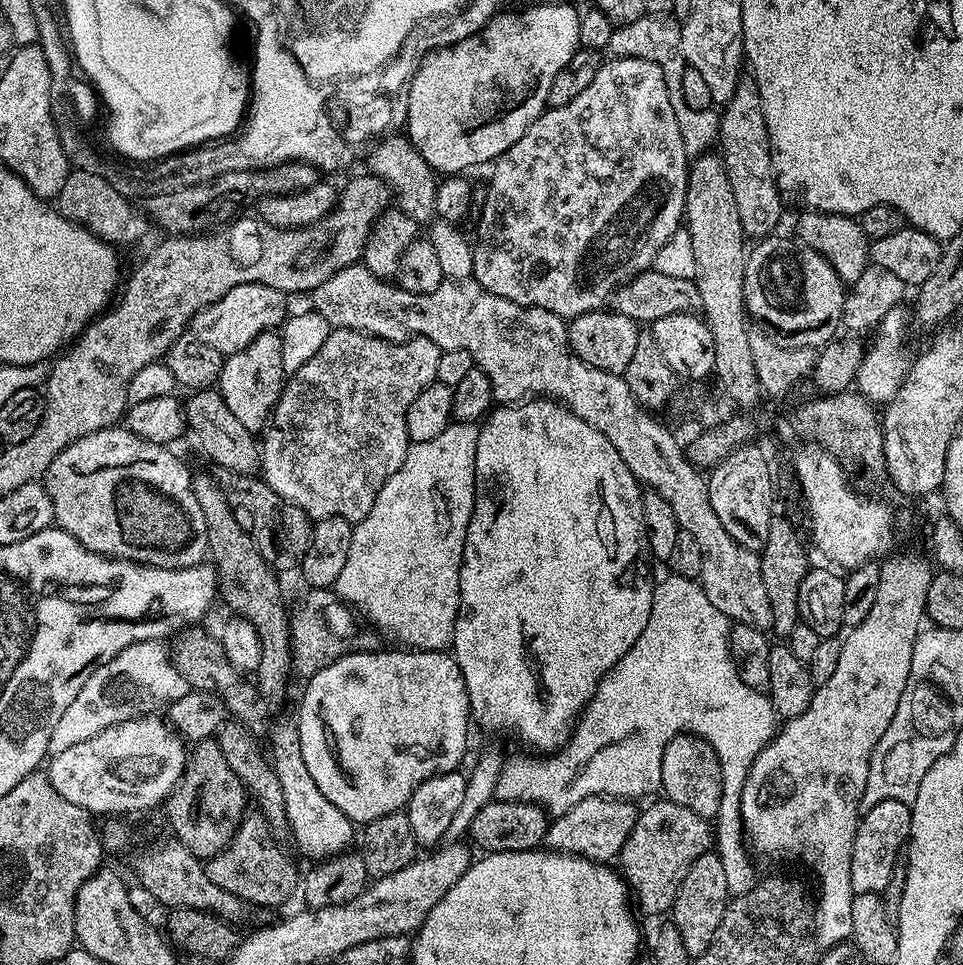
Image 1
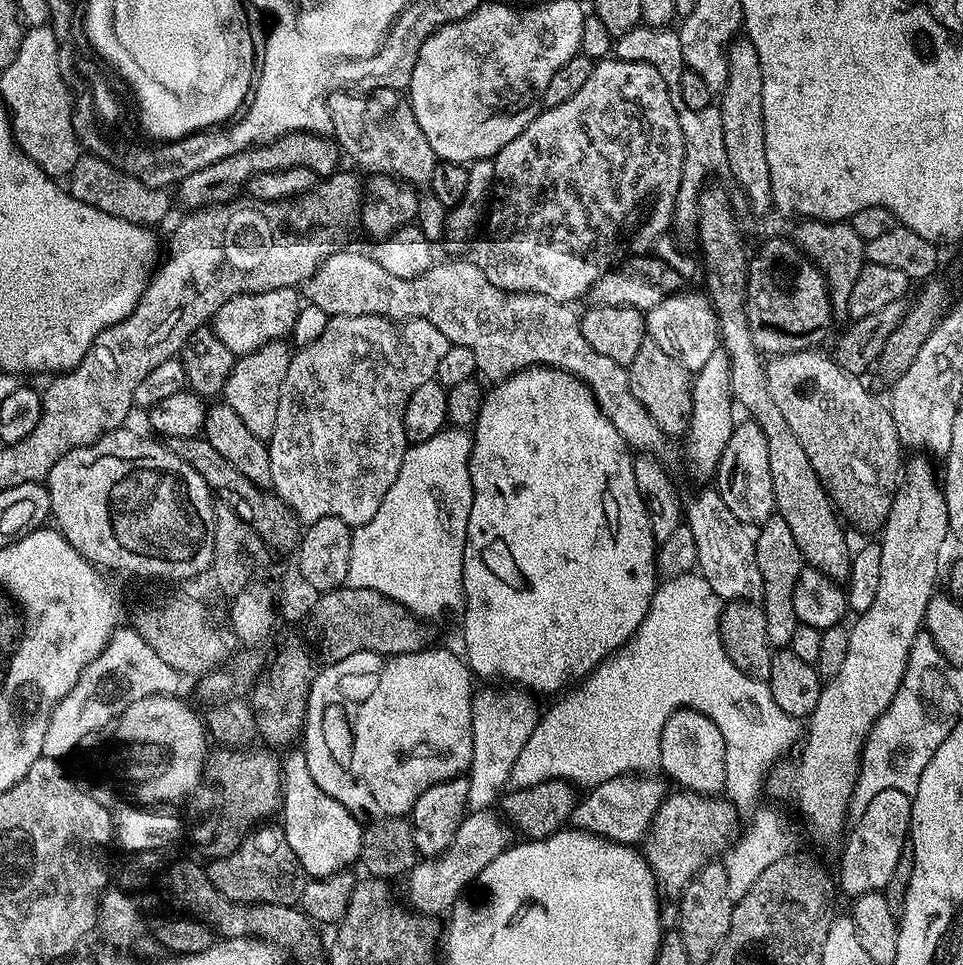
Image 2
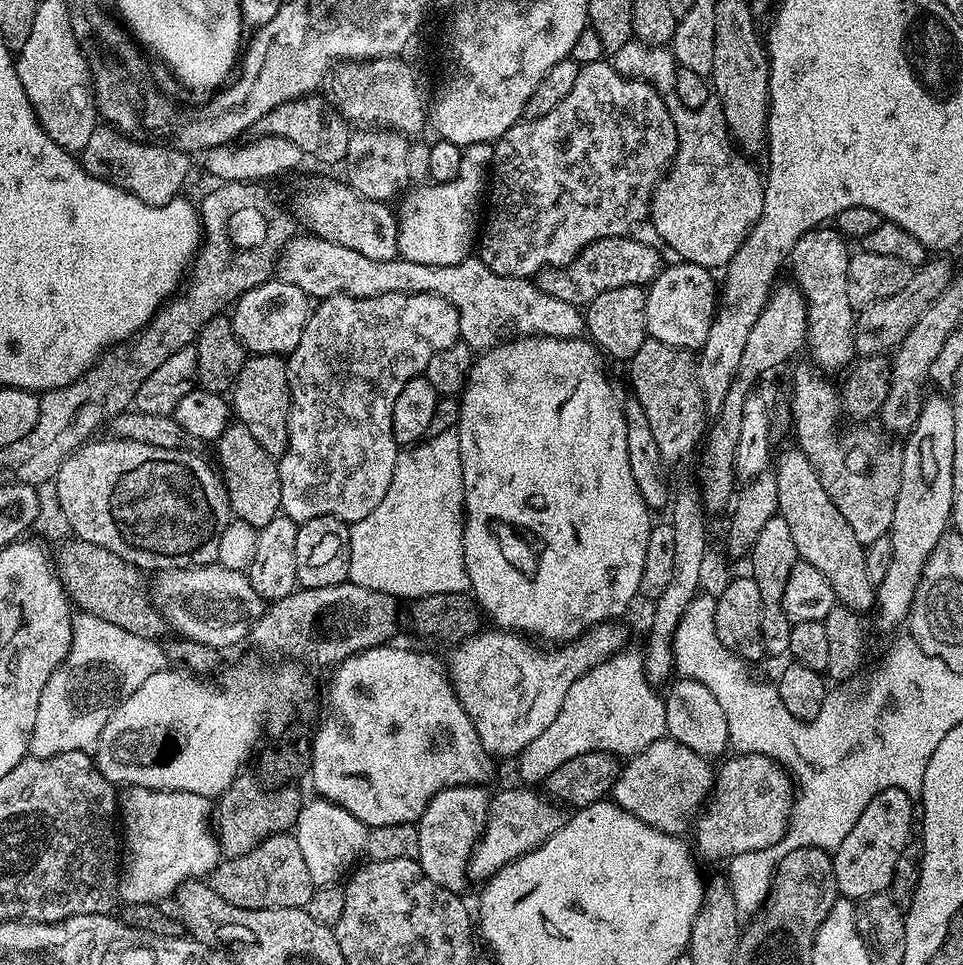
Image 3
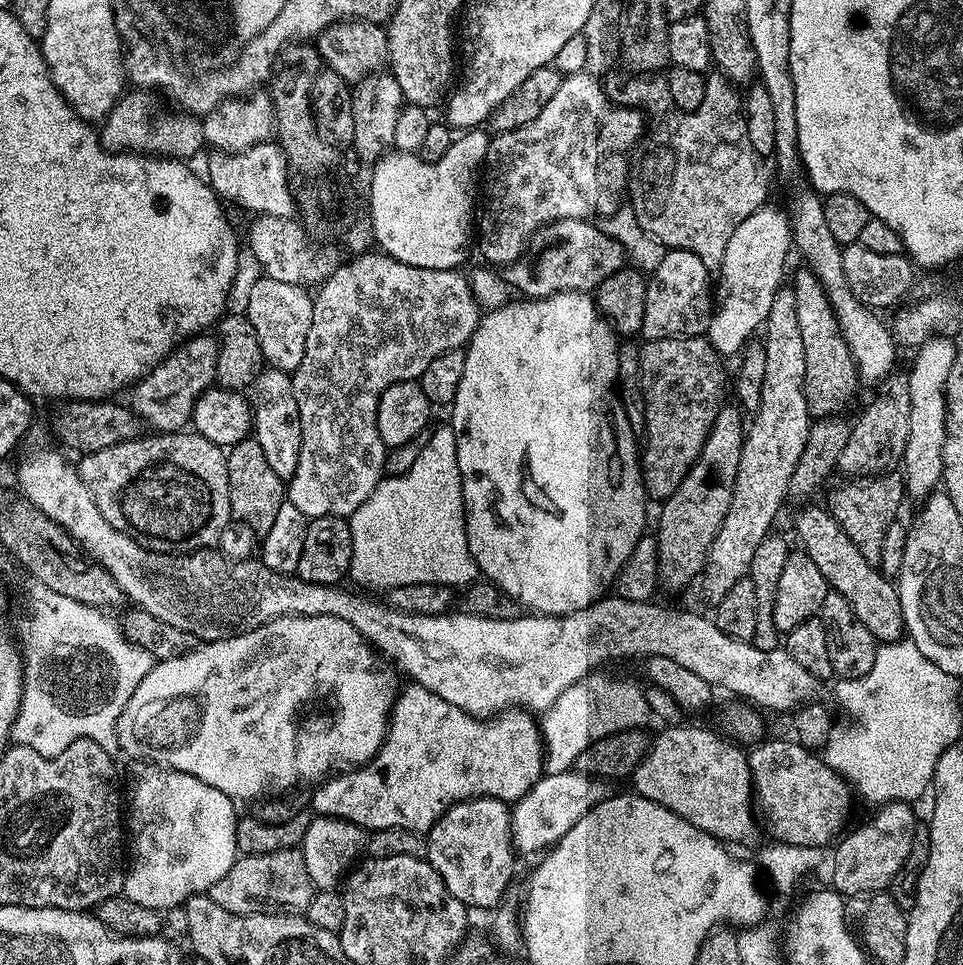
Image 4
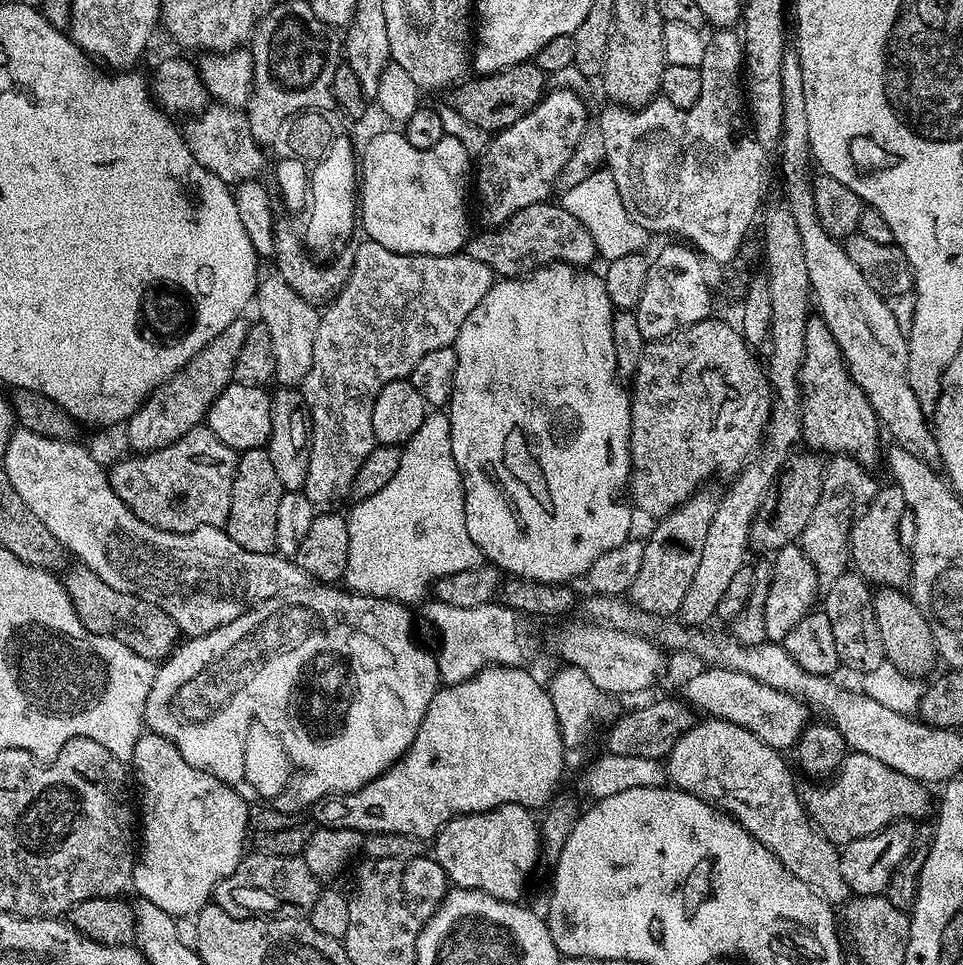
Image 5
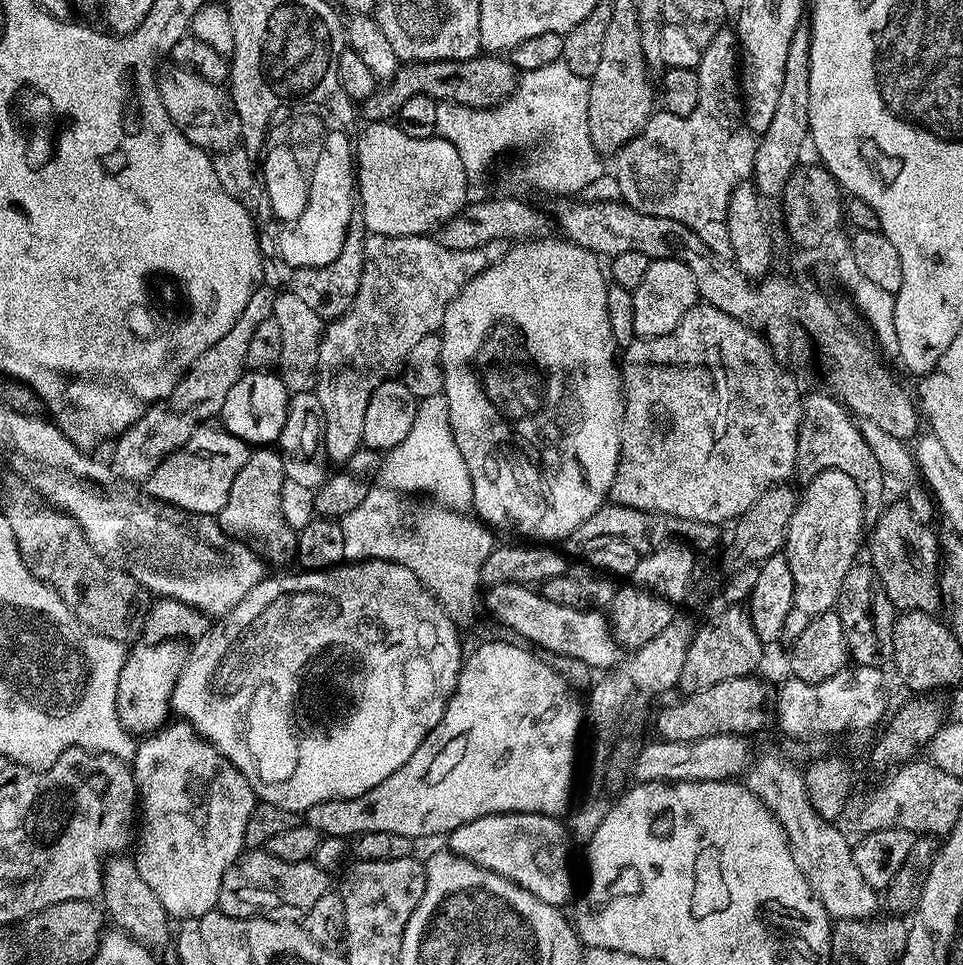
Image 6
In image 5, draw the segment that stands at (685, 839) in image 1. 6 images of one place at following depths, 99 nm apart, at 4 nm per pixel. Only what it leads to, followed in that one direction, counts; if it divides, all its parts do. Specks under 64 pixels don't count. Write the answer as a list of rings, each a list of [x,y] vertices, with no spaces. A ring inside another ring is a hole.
[[[849,751],[830,783],[813,784],[813,788],[803,789],[804,809],[816,829],[837,846],[866,838],[896,820],[919,821],[928,812],[929,789],[919,780],[878,762],[878,758],[870,758],[870,754]]]

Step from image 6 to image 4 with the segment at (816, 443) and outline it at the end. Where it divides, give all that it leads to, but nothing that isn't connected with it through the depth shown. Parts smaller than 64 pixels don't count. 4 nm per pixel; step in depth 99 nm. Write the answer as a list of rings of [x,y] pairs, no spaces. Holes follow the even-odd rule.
[[[800,266],[790,284],[796,293],[798,327],[802,334],[802,346],[806,349],[804,393],[808,411],[816,418],[843,413],[843,408],[851,402],[852,395],[856,392],[858,377],[850,346],[840,333],[836,311],[832,309],[822,282],[808,267]]]

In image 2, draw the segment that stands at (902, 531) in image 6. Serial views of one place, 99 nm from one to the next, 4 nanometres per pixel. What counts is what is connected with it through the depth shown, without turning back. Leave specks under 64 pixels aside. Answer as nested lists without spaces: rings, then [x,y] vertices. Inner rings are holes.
[[[807,348],[801,352],[787,352],[784,356],[771,357],[764,370],[766,382],[770,386],[770,395],[778,405],[778,411],[786,417],[790,430],[794,430],[794,438],[802,442],[802,450],[806,450],[810,466],[814,466],[839,515],[849,525],[852,523],[864,532],[876,534],[884,527],[902,479],[902,445],[898,430],[894,426],[889,405],[885,401],[883,404],[874,393],[868,392],[857,373],[848,372],[829,353],[827,356],[820,351],[824,350]]]

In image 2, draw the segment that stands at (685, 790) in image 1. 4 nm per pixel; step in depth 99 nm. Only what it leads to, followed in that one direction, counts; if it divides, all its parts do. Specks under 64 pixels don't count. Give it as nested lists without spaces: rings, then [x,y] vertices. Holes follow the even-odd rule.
[[[678,708],[670,714],[662,730],[659,767],[674,780],[681,789],[689,792],[720,794],[725,791],[726,742],[722,730],[710,717],[693,708]]]

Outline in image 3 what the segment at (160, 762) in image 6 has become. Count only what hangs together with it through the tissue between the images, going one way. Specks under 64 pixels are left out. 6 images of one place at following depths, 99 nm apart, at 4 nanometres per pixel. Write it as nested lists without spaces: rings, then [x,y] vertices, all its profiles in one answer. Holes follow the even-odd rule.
[[[139,786],[121,791],[118,816],[122,821],[123,843],[128,843],[128,861],[123,861],[120,872],[119,899],[125,905],[156,904],[173,895],[182,882],[215,873],[222,853],[210,823],[213,812],[207,796]]]

